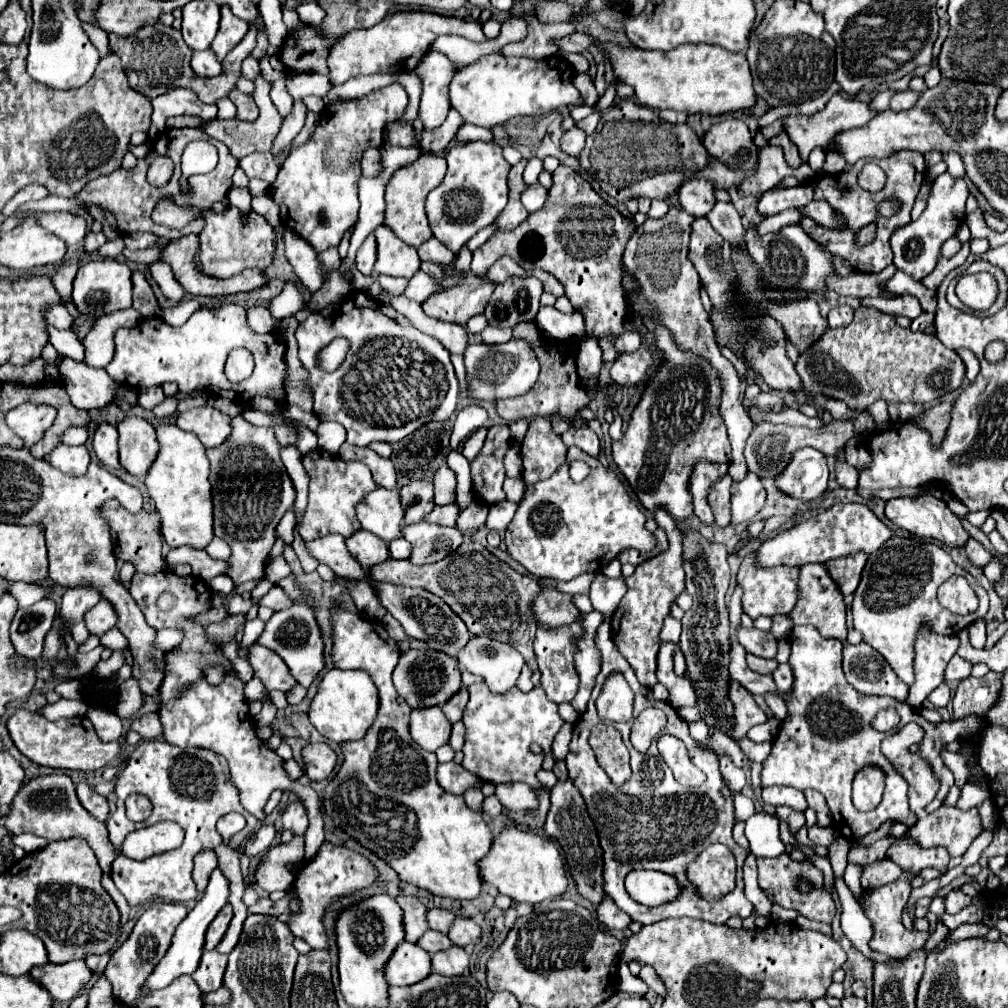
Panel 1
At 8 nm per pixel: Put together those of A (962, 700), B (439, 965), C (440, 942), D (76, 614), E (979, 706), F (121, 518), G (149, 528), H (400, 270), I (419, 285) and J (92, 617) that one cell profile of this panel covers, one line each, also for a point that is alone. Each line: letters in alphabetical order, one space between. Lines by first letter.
A E
B
C
D
F G
H
I
J

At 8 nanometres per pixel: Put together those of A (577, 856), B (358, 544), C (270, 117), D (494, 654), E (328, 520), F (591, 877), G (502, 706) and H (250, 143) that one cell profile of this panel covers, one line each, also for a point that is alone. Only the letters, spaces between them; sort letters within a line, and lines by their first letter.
A F
B
C H
D
E
G

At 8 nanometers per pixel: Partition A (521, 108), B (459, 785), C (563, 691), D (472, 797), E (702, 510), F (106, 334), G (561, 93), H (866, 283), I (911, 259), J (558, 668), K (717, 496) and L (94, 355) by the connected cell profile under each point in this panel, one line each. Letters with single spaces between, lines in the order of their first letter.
A G
B
C J
D
E
F L
H
I
K

